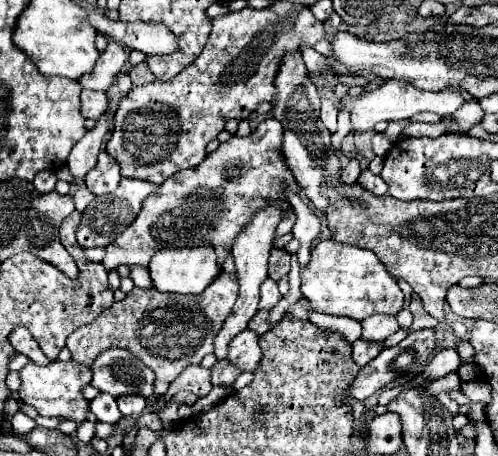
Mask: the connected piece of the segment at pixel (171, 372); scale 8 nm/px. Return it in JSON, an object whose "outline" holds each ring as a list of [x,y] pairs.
{"outline":[[[222,271],[212,285],[200,295],[176,295],[160,293],[158,289],[134,287],[122,301],[114,301],[96,321],[78,327],[66,341],[72,359],[82,361],[90,367],[94,357],[108,347],[124,347],[144,361],[156,375],[154,395],[164,395],[168,385],[180,375],[188,365],[198,365],[204,355],[212,353],[212,341],[230,315],[232,305],[238,299],[238,279],[236,273]]]}

